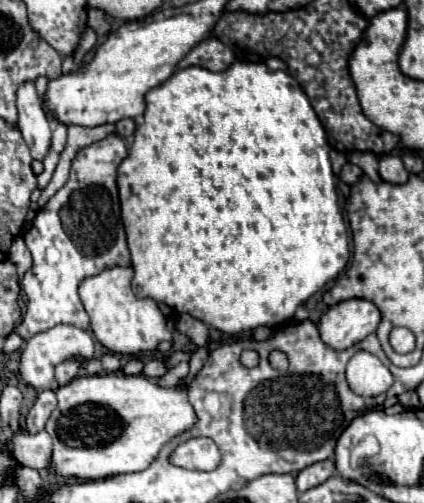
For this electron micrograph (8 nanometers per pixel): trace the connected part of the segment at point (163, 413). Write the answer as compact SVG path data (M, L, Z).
M179 315L177 331L185 333L197 343L197 351L189 361L191 371L185 377L183 387L159 387L156 379L143 374L125 375L118 371L77 377L69 385L55 391L59 405L51 413L45 429L49 435L53 435L53 469L59 475L105 479L121 473L143 471L155 461L167 441L189 431L197 423L197 415L187 397L187 387L207 357L209 331L205 323L191 315Z

